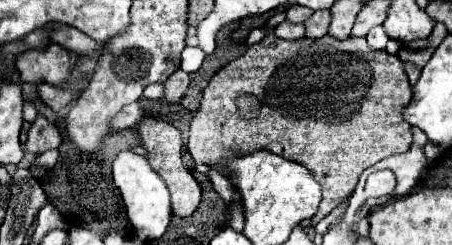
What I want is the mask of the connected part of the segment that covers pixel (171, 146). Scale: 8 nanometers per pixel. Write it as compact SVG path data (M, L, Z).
M143 117L137 125L139 131L139 141L141 147L147 151L147 161L151 163L151 167L161 175L161 179L165 179L169 191L171 191L171 203L173 203L173 213L177 217L189 217L195 213L195 209L201 203L201 187L197 183L197 179L191 175L191 171L187 171L183 167L183 159L181 159L181 133L179 129L175 129L171 123L161 121L157 117Z

